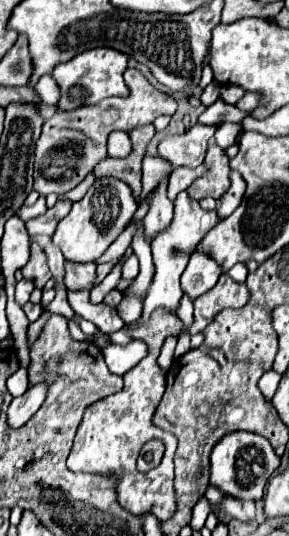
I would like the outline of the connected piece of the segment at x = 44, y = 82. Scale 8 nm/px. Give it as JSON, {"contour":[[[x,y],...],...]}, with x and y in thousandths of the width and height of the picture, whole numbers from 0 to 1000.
{"contour":[[[149,140],[121,159],[121,170],[142,181],[142,188],[163,196],[190,196],[204,188],[204,162],[176,140]]]}

